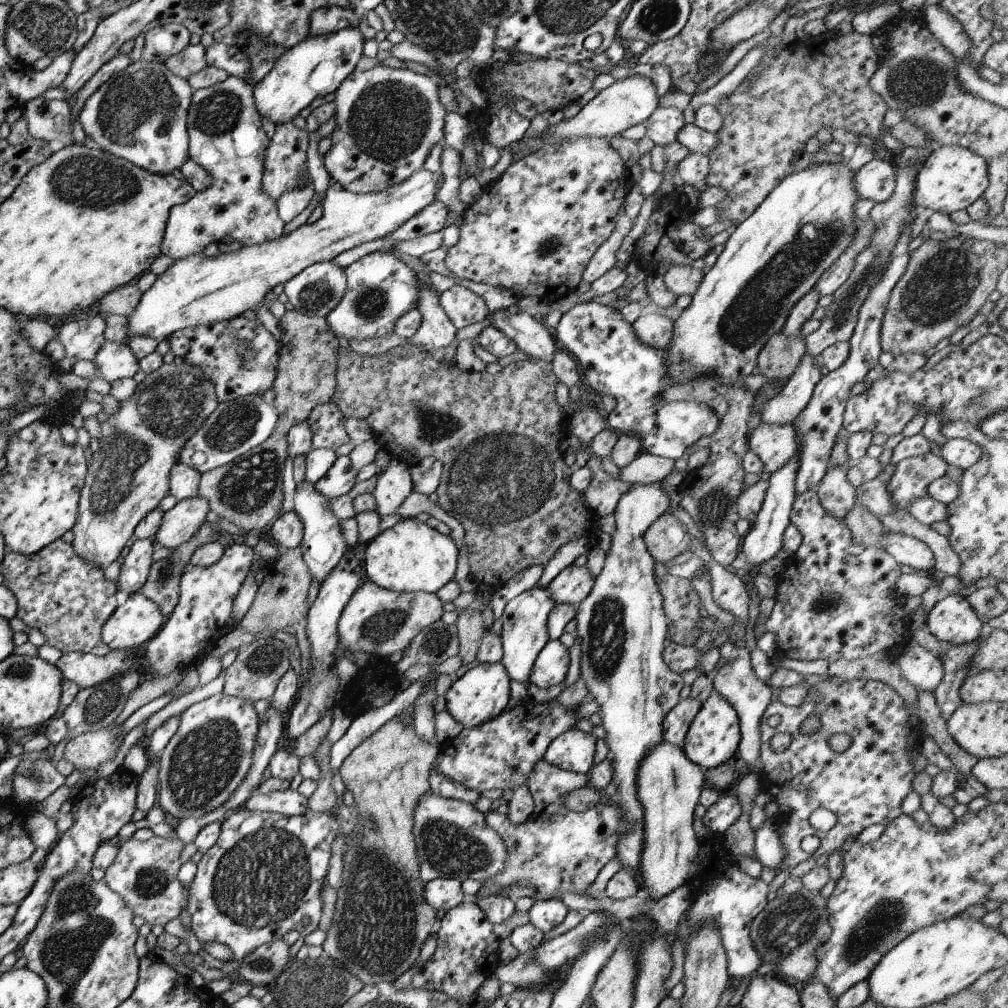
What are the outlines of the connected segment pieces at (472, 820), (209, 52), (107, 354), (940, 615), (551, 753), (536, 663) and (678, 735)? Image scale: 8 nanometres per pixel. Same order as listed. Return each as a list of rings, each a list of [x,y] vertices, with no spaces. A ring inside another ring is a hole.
[[[428,792],[415,804],[412,833],[415,854],[419,862],[419,878],[429,882],[434,878],[466,878],[484,881],[495,878],[503,870],[507,850],[491,826],[487,826],[484,814],[472,804],[457,799],[446,799]]]
[[[214,42],[205,46],[204,51],[207,67],[221,69],[235,78],[247,78],[251,66],[247,66],[247,56],[239,48]]]
[[[105,341],[97,350],[92,363],[97,374],[106,382],[124,378],[139,378],[139,362],[126,343],[115,345]]]
[[[943,593],[926,616],[925,628],[938,641],[954,646],[975,640],[985,632],[968,600],[960,595]]]
[[[573,727],[550,742],[542,759],[551,766],[586,774],[593,762],[596,739],[591,733]]]
[[[559,639],[548,640],[533,660],[528,682],[543,691],[549,691],[551,687],[564,680],[568,664],[567,648],[559,642]]]
[[[691,696],[677,702],[663,717],[661,732],[665,742],[682,748],[683,738],[689,724],[701,708],[699,700],[693,700]]]

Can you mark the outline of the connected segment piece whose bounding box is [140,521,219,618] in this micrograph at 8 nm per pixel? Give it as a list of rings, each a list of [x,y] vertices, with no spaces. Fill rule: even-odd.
[[[205,521],[205,524],[191,536],[191,540],[162,555],[159,562],[151,563],[149,574],[145,584],[140,588],[140,593],[147,600],[155,602],[155,606],[159,608],[164,618],[171,614],[177,604],[179,578],[189,563],[193,550],[213,540],[219,542],[218,536],[219,534],[211,530],[211,526]]]

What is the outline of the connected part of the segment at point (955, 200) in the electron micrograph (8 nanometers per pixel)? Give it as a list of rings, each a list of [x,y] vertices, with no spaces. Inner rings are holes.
[[[957,145],[932,148],[914,179],[915,207],[918,210],[931,208],[948,215],[966,209],[976,198],[981,197],[988,183],[985,159]]]

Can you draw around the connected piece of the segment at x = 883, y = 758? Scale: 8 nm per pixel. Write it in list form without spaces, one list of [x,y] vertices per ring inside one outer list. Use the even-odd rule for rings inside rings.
[[[831,677],[828,681],[819,682],[806,688],[806,694],[803,696],[799,706],[785,706],[778,700],[770,700],[767,708],[763,710],[759,718],[759,753],[761,761],[761,771],[758,772],[761,789],[765,793],[771,794],[772,800],[778,807],[787,807],[789,811],[780,817],[777,826],[779,826],[779,842],[785,850],[785,855],[776,871],[793,868],[799,862],[812,858],[816,860],[822,854],[831,855],[834,851],[847,842],[847,838],[856,840],[857,835],[873,824],[885,826],[901,815],[899,808],[903,798],[912,790],[911,782],[915,772],[911,766],[911,752],[917,751],[921,742],[921,733],[919,725],[911,730],[907,727],[909,710],[906,708],[903,699],[888,685],[880,681],[871,679],[845,680]],[[811,715],[818,716],[819,728],[810,734],[801,733],[801,723]],[[775,718],[777,726],[769,726],[767,720]],[[787,733],[790,736],[789,746],[783,751],[777,751],[769,748],[769,738],[773,735]],[[844,733],[850,738],[847,748],[841,752],[834,752],[829,749],[828,738],[835,734]],[[815,808],[825,808],[835,815],[835,825],[822,832],[814,830],[807,821],[809,814]],[[805,836],[817,836],[819,846],[812,854],[805,853],[800,847],[799,842]]]

